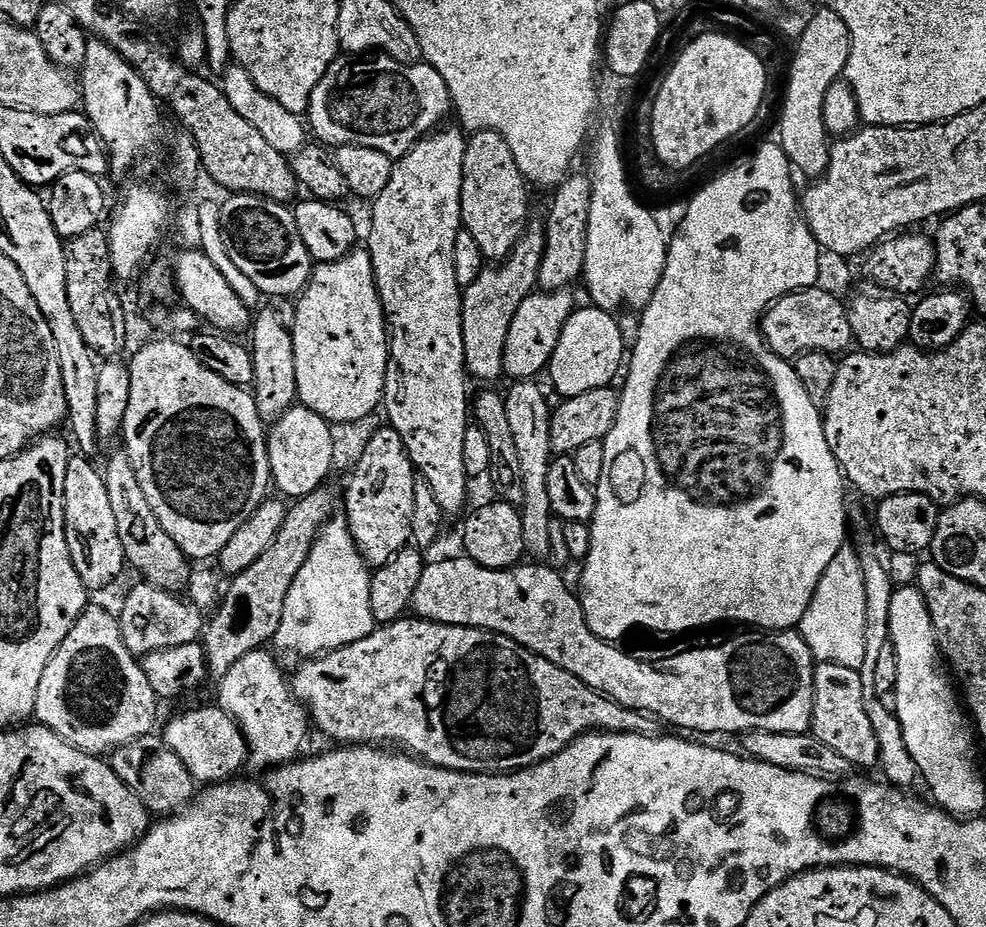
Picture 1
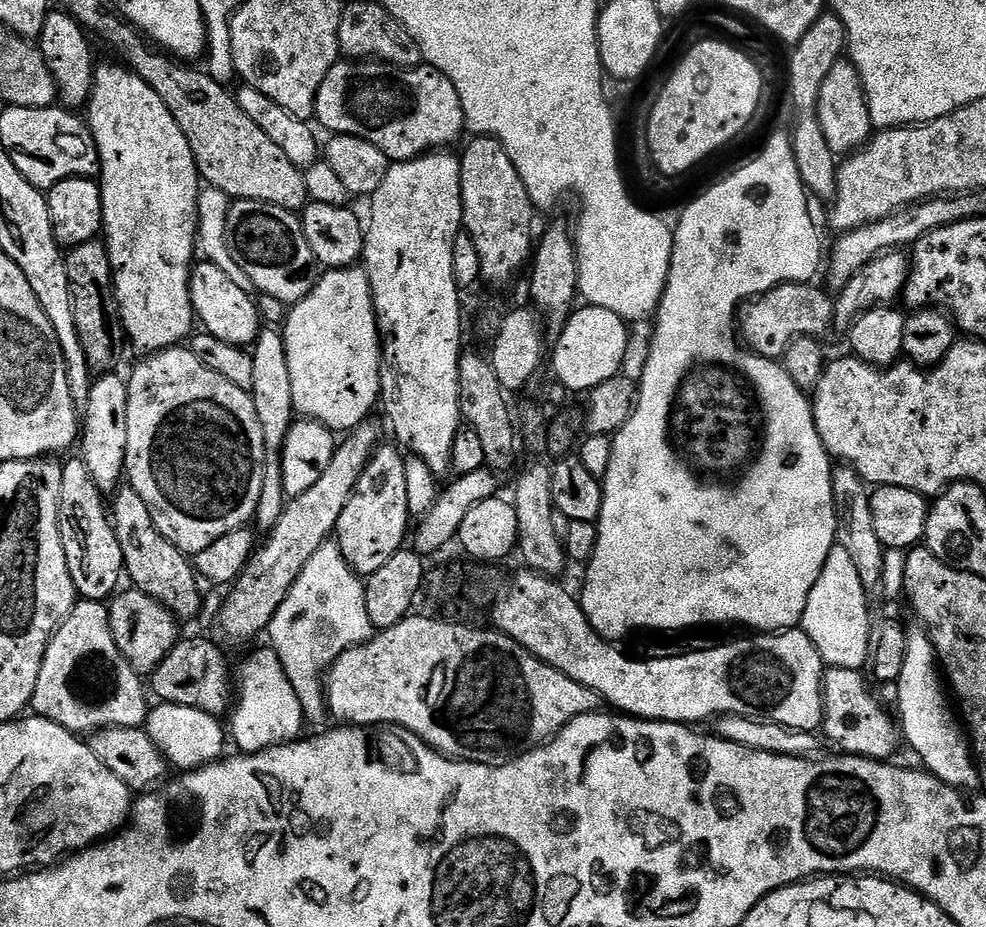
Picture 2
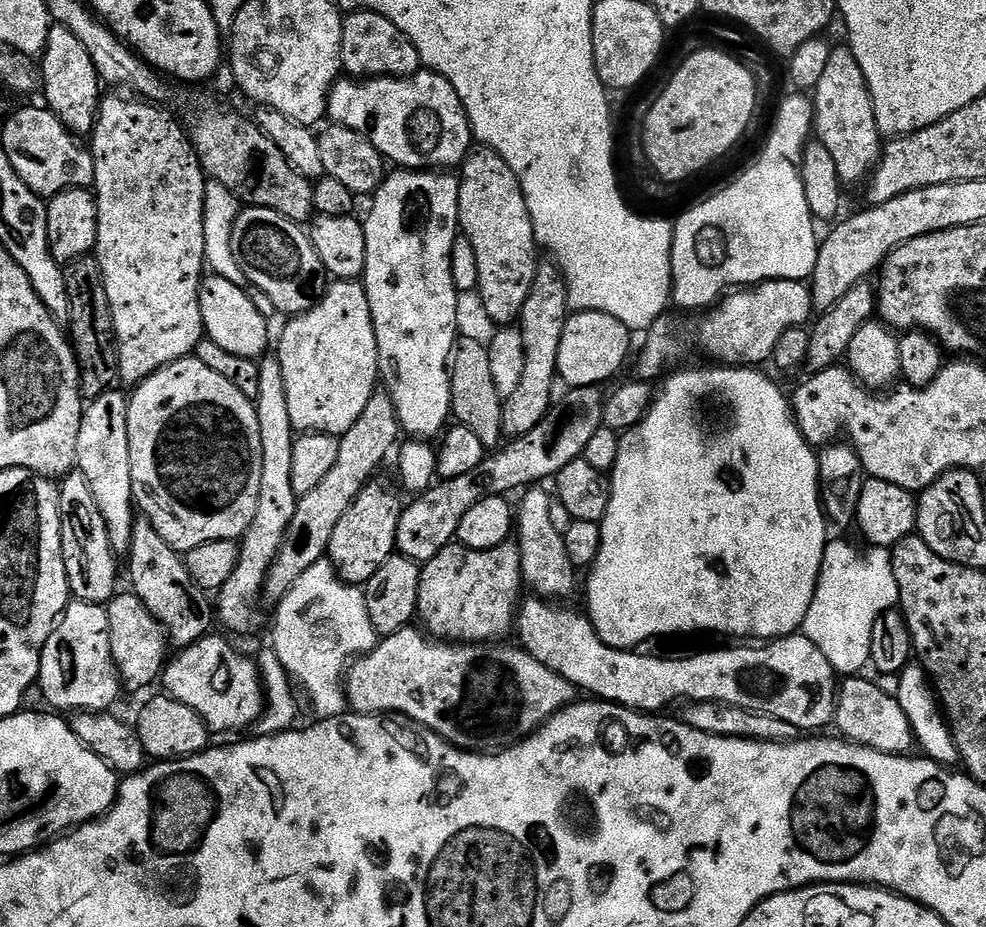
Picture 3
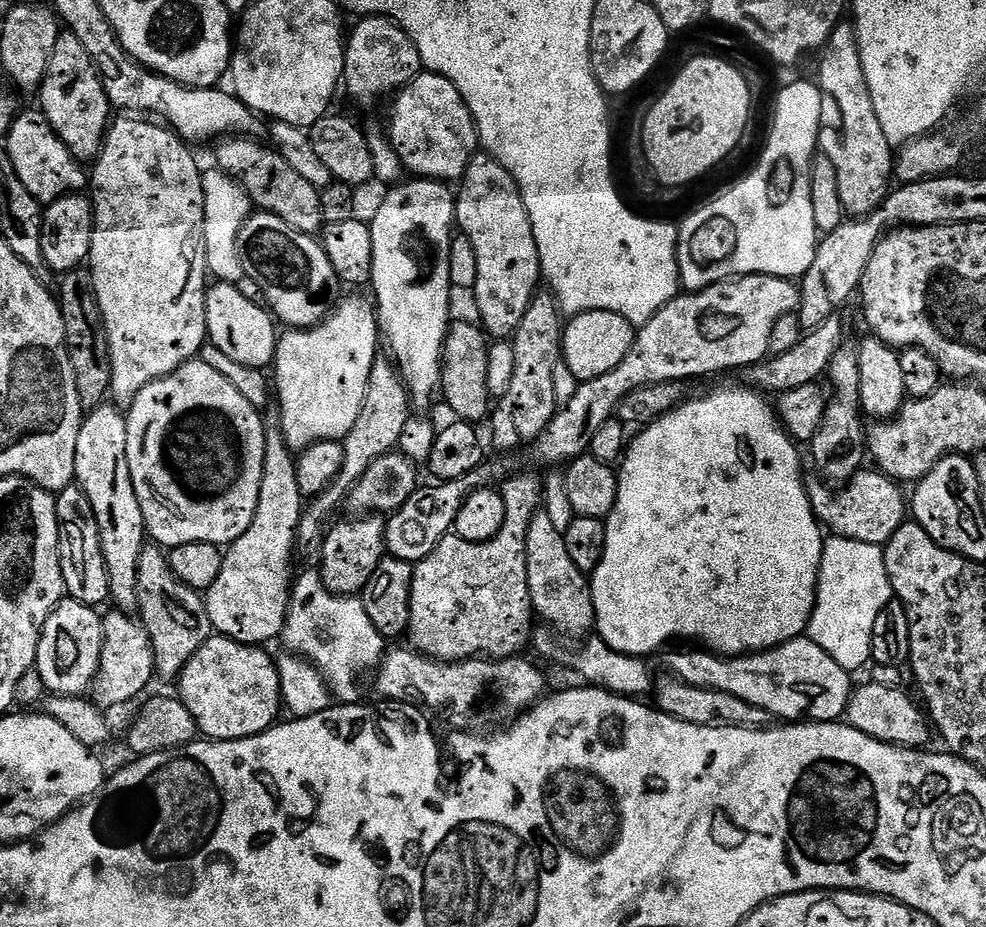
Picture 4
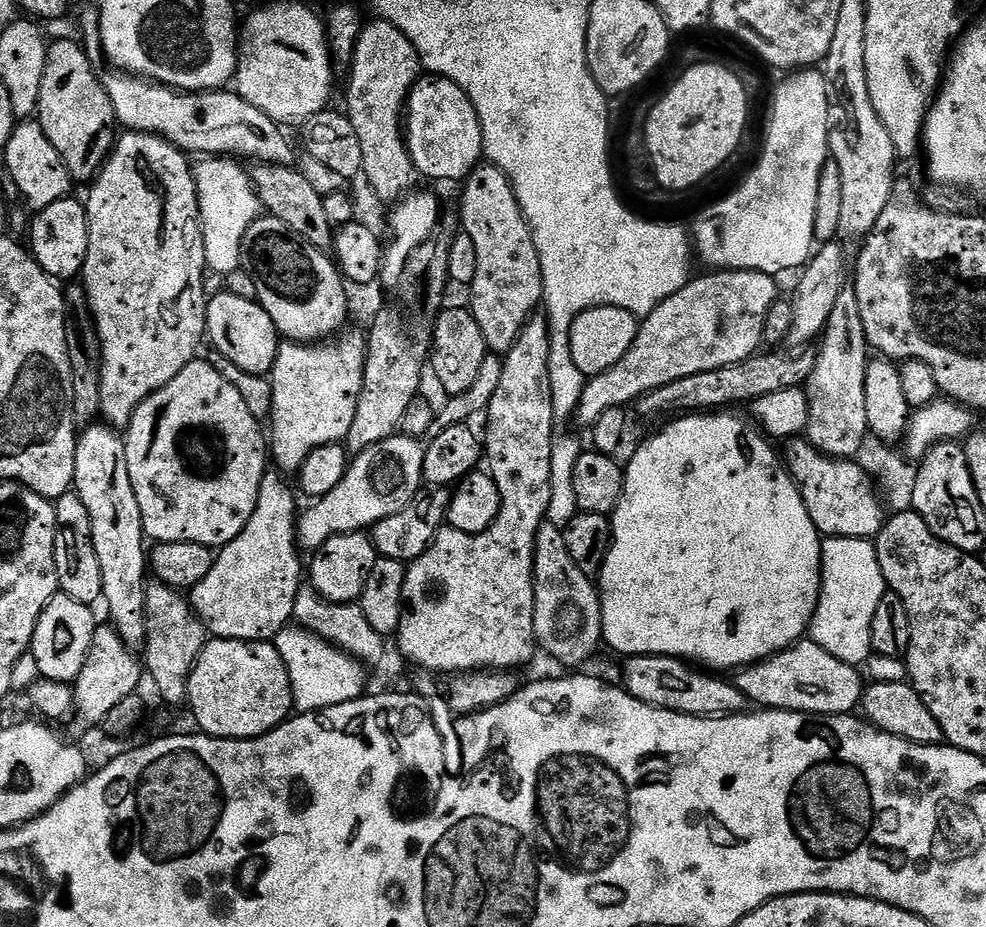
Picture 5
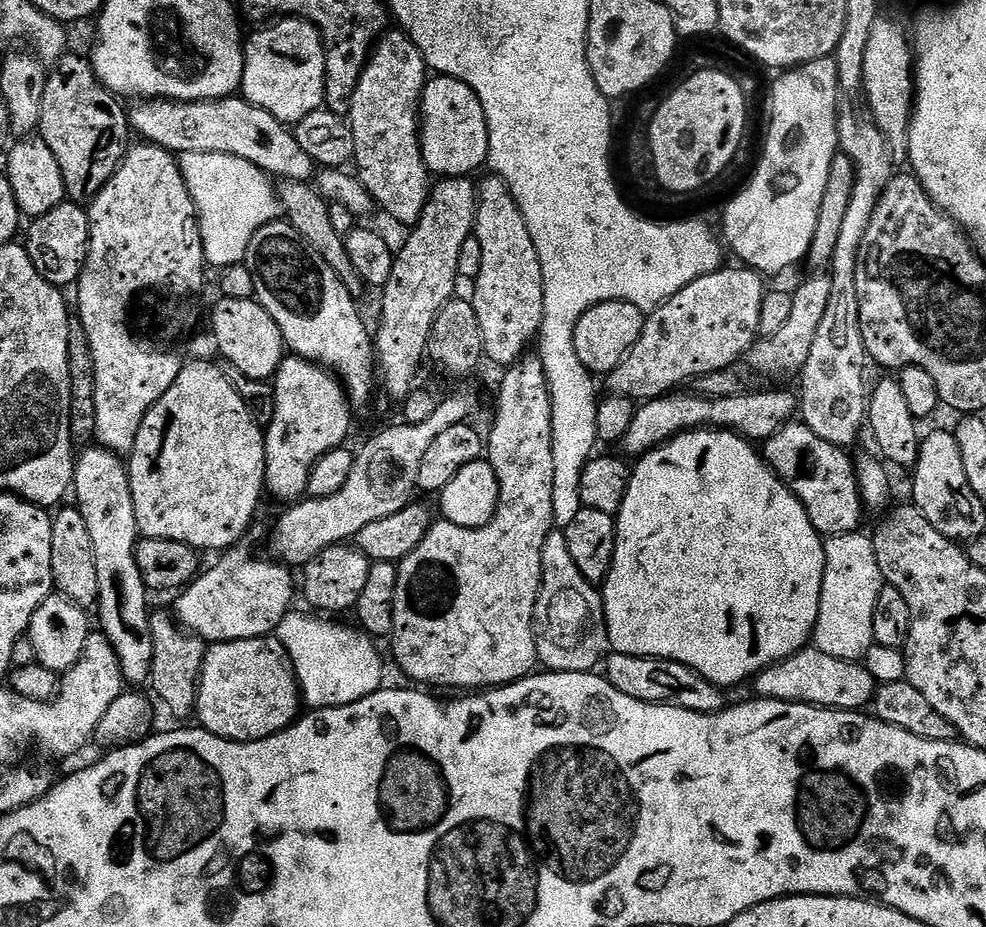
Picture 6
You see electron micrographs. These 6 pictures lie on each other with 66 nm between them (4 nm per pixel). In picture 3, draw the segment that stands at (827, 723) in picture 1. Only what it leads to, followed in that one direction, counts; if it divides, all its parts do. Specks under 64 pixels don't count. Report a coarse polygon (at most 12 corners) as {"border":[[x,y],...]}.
{"border":[[875,679],[839,685],[835,731],[895,756],[911,753],[910,718]]}

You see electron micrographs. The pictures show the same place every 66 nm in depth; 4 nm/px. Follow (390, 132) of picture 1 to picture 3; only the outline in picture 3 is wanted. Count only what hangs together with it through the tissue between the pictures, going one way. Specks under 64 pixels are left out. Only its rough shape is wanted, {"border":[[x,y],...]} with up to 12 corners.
{"border":[[431,70],[341,78],[331,123],[404,170],[474,147],[458,90]]}

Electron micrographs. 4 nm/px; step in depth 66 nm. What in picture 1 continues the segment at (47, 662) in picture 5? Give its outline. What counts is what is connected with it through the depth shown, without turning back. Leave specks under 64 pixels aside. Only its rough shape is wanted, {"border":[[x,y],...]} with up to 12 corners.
{"border":[[89,606],[38,682],[35,719],[103,757],[155,729],[158,697]]}

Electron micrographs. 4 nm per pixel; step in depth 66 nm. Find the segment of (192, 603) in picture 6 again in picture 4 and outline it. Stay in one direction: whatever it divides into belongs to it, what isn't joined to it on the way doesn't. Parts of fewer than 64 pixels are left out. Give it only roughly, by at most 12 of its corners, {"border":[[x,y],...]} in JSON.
{"border":[[264,437],[254,522],[203,593],[213,629],[268,646],[284,631],[306,507],[297,457]]}

